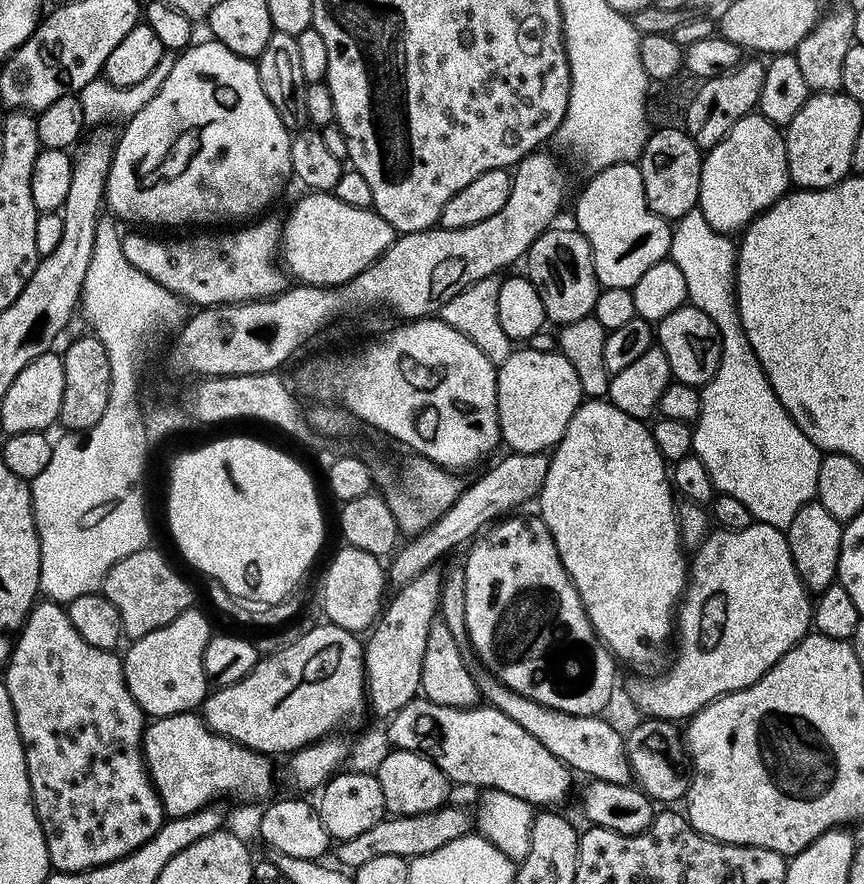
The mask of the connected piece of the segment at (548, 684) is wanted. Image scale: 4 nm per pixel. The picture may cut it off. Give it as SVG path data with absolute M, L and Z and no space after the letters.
M520 514L493 523L467 549L468 561L462 564L466 578L466 630L472 650L477 661L510 690L566 714L599 716L612 700L618 661L597 638L548 527L539 515L516 515Z

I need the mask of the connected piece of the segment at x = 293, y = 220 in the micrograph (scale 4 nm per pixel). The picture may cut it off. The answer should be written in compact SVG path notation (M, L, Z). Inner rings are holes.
M308 192L292 208L292 213L282 224L282 264L302 284L315 284L318 288L335 288L353 280L366 266L370 266L392 244L394 229L386 218L372 208L355 208L338 202L331 192Z

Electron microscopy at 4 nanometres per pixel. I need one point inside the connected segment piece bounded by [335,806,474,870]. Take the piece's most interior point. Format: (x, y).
(404, 836)

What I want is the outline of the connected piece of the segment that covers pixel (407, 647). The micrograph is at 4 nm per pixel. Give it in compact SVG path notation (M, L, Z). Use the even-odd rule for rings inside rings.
M433 566L401 585L396 597L387 601L364 644L364 674L366 700L378 715L384 718L396 712L421 695L422 658L426 655L426 640L430 626L437 623L440 610L440 591L444 585L441 569Z

